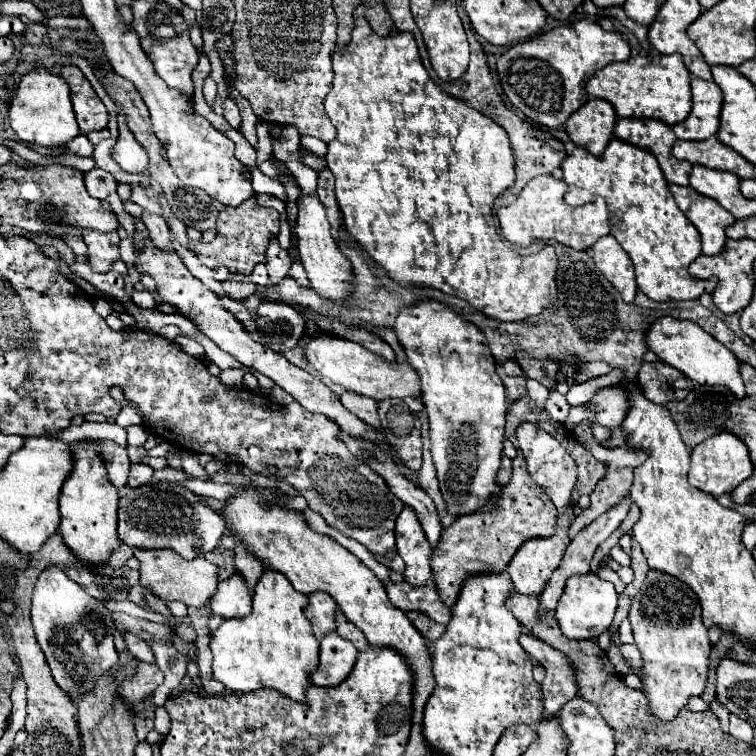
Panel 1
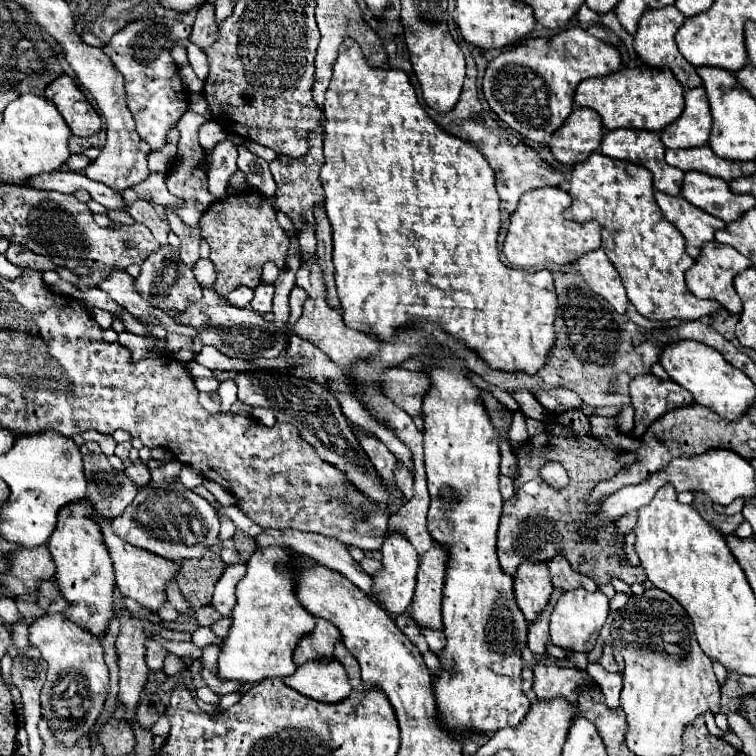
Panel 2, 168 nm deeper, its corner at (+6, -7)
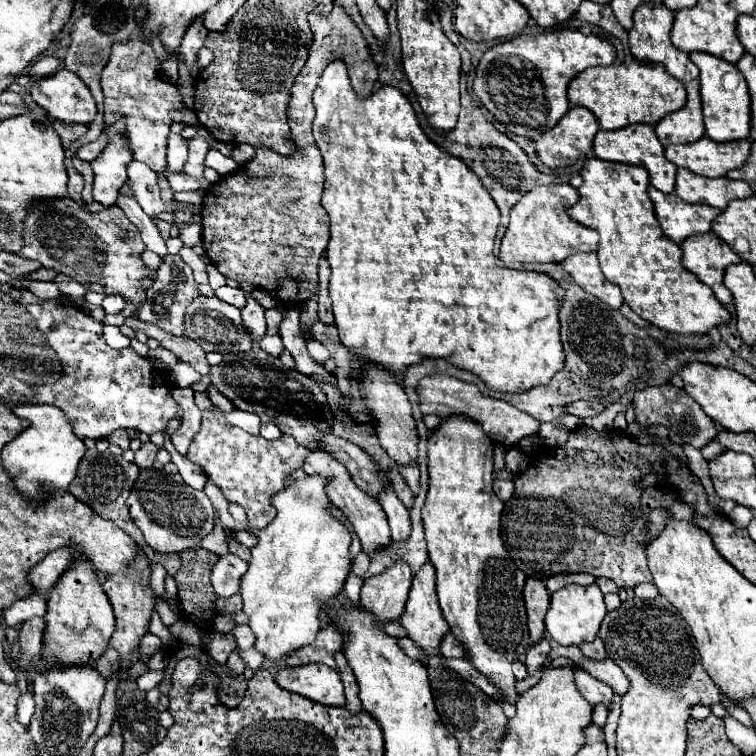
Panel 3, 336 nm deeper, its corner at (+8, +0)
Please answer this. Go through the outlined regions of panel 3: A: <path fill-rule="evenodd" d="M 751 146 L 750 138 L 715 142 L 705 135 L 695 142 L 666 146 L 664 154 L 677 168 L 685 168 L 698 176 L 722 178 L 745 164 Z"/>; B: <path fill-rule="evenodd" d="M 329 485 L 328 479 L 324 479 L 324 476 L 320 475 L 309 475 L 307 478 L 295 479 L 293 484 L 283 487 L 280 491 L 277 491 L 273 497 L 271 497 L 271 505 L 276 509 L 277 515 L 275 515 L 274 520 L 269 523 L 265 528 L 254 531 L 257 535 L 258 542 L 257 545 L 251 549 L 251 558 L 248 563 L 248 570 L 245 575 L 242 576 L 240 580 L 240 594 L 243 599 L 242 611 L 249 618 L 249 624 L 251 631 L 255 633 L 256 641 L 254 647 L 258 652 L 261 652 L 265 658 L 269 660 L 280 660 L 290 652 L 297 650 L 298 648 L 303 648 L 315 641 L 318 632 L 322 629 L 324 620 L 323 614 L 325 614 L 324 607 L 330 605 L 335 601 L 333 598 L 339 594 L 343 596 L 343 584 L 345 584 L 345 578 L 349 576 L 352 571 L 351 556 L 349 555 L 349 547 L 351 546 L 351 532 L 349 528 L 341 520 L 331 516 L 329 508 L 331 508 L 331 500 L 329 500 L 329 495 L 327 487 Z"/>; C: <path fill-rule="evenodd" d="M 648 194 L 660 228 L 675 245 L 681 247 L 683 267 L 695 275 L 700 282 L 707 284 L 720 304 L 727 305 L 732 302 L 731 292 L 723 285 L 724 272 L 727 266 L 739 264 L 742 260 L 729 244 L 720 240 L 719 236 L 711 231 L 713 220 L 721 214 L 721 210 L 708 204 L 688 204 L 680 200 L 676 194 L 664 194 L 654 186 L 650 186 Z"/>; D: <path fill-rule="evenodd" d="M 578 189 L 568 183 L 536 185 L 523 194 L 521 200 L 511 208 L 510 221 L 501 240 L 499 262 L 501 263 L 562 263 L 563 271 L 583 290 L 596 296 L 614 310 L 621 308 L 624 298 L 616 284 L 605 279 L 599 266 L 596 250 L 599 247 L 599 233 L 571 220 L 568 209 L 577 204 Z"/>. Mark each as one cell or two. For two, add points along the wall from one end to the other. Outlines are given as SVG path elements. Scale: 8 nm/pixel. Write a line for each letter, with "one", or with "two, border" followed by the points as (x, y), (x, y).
A: one
B: one
C: two, border (710, 231), (692, 233), (679, 244)
D: two, border (595, 252), (576, 251), (571, 253), (562, 263)

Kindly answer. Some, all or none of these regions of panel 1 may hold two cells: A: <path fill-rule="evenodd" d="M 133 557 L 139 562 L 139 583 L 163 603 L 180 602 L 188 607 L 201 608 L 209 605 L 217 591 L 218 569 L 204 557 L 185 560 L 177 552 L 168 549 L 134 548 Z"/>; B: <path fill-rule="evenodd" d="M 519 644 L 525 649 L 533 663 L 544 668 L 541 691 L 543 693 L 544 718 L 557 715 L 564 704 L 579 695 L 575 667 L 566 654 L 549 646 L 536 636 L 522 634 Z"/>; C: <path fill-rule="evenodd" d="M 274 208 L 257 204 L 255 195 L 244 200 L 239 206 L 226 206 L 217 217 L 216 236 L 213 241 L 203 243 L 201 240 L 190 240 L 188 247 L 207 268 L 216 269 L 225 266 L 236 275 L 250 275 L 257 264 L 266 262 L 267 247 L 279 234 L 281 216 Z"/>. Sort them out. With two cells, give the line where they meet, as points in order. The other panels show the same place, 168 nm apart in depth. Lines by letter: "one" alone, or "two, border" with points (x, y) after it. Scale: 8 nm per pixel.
A: one
B: one
C: one

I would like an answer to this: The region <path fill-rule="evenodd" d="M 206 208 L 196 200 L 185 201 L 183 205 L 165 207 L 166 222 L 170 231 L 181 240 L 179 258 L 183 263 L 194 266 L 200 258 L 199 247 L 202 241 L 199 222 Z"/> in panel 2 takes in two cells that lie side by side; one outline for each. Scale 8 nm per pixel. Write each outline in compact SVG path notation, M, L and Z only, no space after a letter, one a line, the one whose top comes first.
M189 200L185 201L183 205L174 206L174 210L178 218L181 218L186 226L195 227L199 224L206 208L204 204L196 202L196 200Z
M169 205L165 207L166 222L169 222L170 231L181 240L179 248L179 258L183 263L194 266L196 261L200 258L199 247L202 241L200 225L195 227L186 226L185 222L182 222L181 218L175 213L174 206Z

